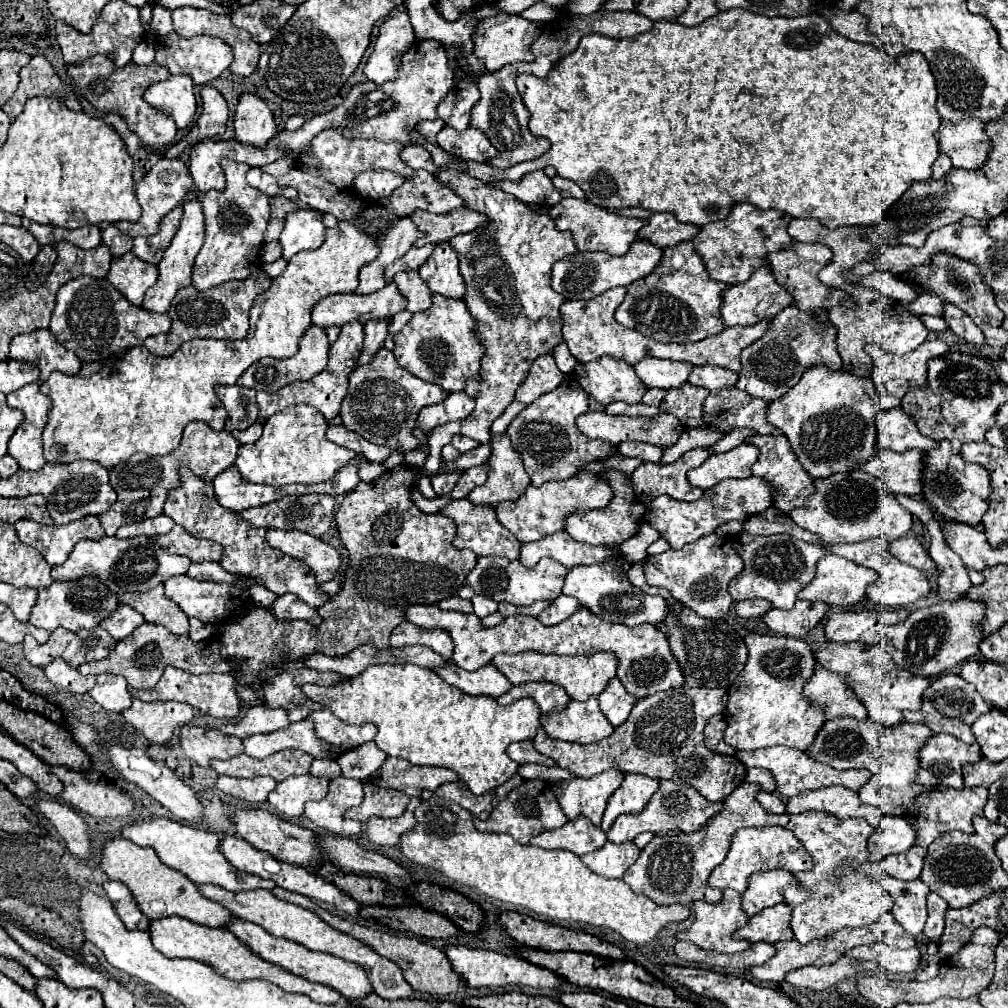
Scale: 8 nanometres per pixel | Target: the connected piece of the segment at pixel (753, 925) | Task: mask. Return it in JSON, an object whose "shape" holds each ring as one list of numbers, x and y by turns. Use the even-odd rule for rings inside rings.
{"shape":[[786,903,768,907,764,911,760,911,758,915,750,917,748,925,744,925,744,929,740,929,740,933,736,933,736,937,748,939,752,943,756,943,756,941,776,943,782,939,792,939,794,933,790,929,790,913,792,913,792,909]]}

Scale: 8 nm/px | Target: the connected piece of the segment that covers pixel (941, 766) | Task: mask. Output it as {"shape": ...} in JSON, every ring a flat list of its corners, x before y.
{"shape":[[934,735,920,753,920,781,934,787,964,789,962,767,978,763,984,757,980,745,966,745,952,735]]}

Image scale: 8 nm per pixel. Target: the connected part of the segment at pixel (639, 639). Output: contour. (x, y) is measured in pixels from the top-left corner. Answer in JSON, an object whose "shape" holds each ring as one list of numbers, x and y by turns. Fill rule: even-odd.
{"shape":[[410,605,404,611,404,621,410,621,426,629,434,629,434,627,446,629,454,639,452,659,458,667,466,671,476,671,488,665,498,653,512,655,512,653,522,653,522,651,536,651,536,653,550,653,550,655,592,655,596,651,612,651,620,659,618,679,622,681,626,691,636,699,684,685,684,675,680,671,680,665,668,645,666,635,660,629,656,629,654,625,640,625,640,627,628,629,626,625,608,623,600,619,586,607,580,607,568,619,552,627,544,627,540,625,538,619,528,617,528,615,512,615,512,617,506,617,496,627,486,629,482,627,480,619,474,613,466,615,458,611,442,611,434,605]]}

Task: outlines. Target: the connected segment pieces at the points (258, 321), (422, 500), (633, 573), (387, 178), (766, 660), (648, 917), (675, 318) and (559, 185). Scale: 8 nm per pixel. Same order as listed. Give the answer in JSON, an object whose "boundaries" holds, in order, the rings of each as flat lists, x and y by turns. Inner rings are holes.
{"boundaries":[[[340,221,336,229,326,231,326,241,320,249,300,251,284,269,282,275,272,279,272,285,260,293,250,309,250,329,246,339,242,341,220,341,220,339,192,339,184,343,174,355,158,357,152,355,146,347,132,347,116,361,106,363,98,373,90,377,82,375,62,375,52,373,48,381,40,385,40,391,52,399,50,421,42,433,44,439,44,459,48,463,70,463,76,459,98,461,106,469,112,469,120,461,126,461,130,455,144,451,148,455,166,455,174,451,180,441,184,427,190,421,204,421,210,429,224,429,224,407,215,393,216,385,236,383,238,377,258,359,276,357,286,359,298,353,298,341,304,337,304,331,312,325,312,309,314,305,332,293,352,293,358,287,358,271,368,265,376,255,378,247,372,235,356,229,356,225,348,225,348,221]],[[412,489,412,491,410,491,410,497,412,497,412,501,418,505,418,509,424,511,424,513,436,513,436,511,440,511,444,505,450,503,450,499,448,499,446,495,428,499,428,497,424,497,418,489]],[[644,561,634,563,632,569,630,569,630,573,628,573,628,579,630,579,636,587,640,587,644,593,658,593,658,595,662,595,662,597,668,597,668,601,672,601,672,605,674,605,674,599,670,597,670,593,668,593,666,589,654,589,654,587,648,587,648,585,646,585,646,579,644,579,644,571,642,571,642,567,644,567]],[[366,171,356,177,354,189,366,199,388,197,396,187,404,183,404,177,392,171]],[[758,633,746,635,744,643,748,647,748,661,732,689,728,689,728,705,724,711,728,727,724,741,736,751,754,751,774,745,806,751,826,723,824,709,810,703,802,693,802,687,816,669,816,659,808,643,796,637]],[[436,795,422,801,414,813,418,825,400,839,402,853,412,863,436,869,496,901,522,905,548,919,612,929,636,945,650,943,666,925,680,923,690,915,686,905,658,907,652,899,634,893,622,879,606,879,592,873,580,857,568,851,544,851,540,847,520,845,504,833,480,833,464,807]],[[688,241,684,245,664,249,656,269,644,279,626,287,626,297,616,309,614,317,620,325,660,343,702,341,724,331,724,323,720,319,724,289,728,289,728,285,708,277,702,257]],[[554,177,552,179,552,183,554,183,554,187,562,193,562,197,574,197,574,199,584,199,586,195,584,195,584,191,574,183,574,181,570,181,570,179,562,179,562,177]]]}

